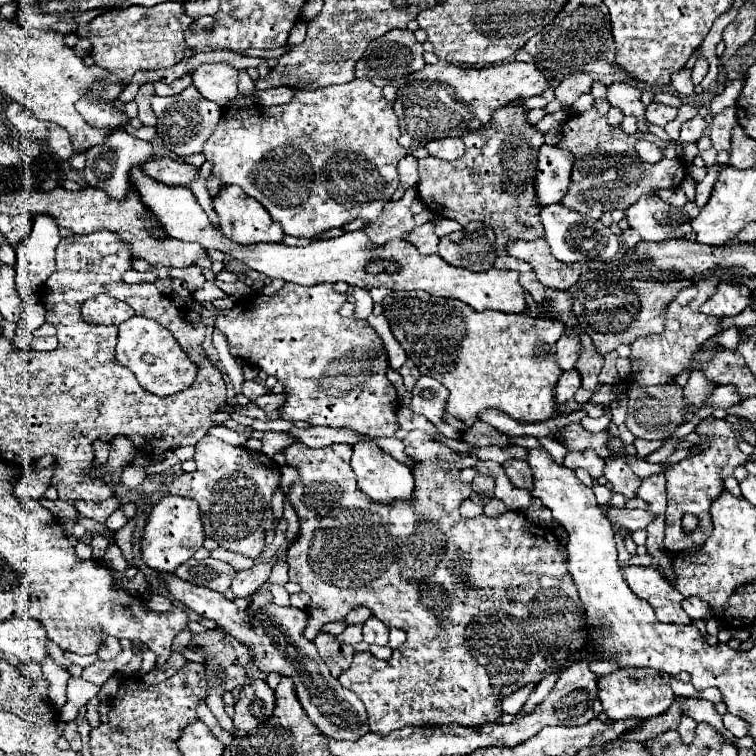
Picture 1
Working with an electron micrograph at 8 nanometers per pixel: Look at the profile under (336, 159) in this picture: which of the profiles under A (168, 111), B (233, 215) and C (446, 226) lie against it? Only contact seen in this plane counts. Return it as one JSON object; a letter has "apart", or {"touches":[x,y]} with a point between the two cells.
{"A":{"touches":[212,132]},"B":{"touches":[260,203]},"C":"apart"}

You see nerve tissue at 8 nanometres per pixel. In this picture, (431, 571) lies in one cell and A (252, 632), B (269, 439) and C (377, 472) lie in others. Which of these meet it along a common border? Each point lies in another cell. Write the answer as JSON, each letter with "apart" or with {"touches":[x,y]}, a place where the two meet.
{"A":{"touches":[359,698]},"B":{"touches":[289,445]},"C":{"touches":[372,498]}}

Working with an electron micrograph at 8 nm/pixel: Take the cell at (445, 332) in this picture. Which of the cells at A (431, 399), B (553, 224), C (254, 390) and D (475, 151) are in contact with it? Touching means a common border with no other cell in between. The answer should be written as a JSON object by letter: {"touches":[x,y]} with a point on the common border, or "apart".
{"A":{"touches":[441,384]},"B":"apart","C":"apart","D":{"touches":[559,320]}}

